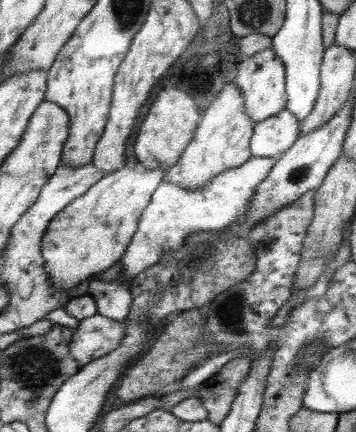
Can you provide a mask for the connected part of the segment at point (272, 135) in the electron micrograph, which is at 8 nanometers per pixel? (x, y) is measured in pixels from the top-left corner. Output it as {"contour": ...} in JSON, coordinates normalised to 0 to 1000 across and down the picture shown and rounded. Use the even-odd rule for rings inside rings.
{"contour":[[[798,252],[747,278],[722,282],[699,333],[708,361],[764,366],[806,350],[846,315],[837,280],[840,273]]]}

